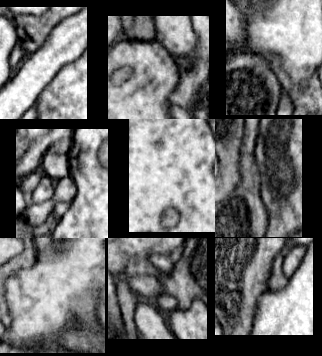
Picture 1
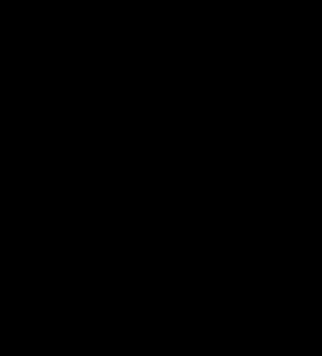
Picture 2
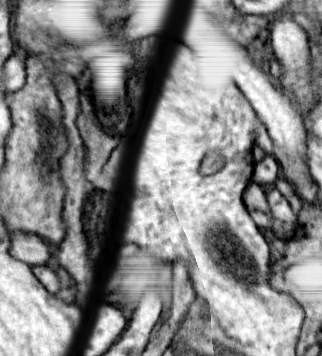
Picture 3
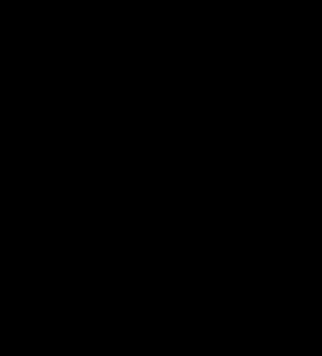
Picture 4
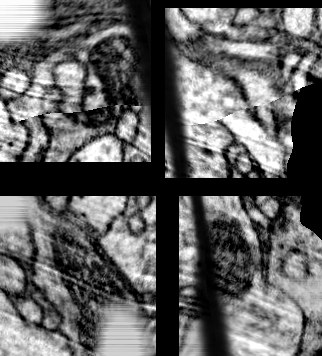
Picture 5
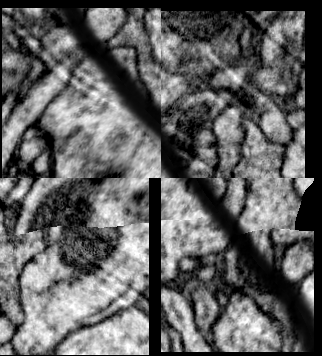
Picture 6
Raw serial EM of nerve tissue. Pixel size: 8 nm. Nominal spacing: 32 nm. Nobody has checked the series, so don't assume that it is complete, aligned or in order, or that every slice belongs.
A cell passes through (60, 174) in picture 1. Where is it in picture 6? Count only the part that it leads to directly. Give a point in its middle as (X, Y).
(31, 150)

